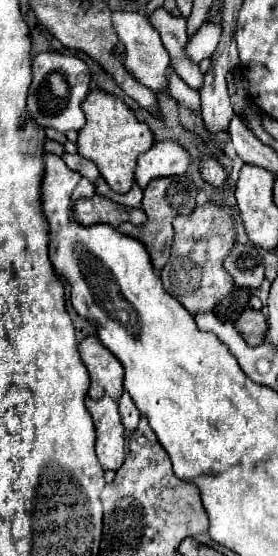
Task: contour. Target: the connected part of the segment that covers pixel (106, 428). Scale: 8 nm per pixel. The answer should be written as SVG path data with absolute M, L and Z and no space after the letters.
M102 397L98 401L86 399L90 415L96 425L96 455L104 469L118 471L124 463L124 425L120 423L120 413L116 401Z

